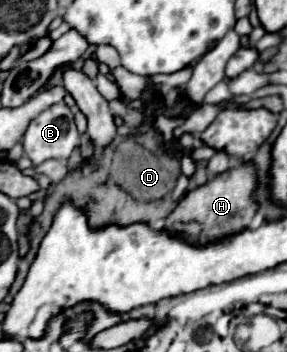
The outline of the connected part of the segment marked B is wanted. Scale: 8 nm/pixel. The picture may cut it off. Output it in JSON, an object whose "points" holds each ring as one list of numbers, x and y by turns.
{"points":[[54,104,48,110,40,112,30,122,22,144,24,144,24,156,28,156,34,164,42,164,44,160,50,160,50,158,66,160,66,158,70,158,70,154,76,148,80,150,82,158,90,158,94,154,94,144,90,142,90,138,82,140,82,134,78,132,78,128,74,124,74,114,70,112,70,108,66,104]]}

